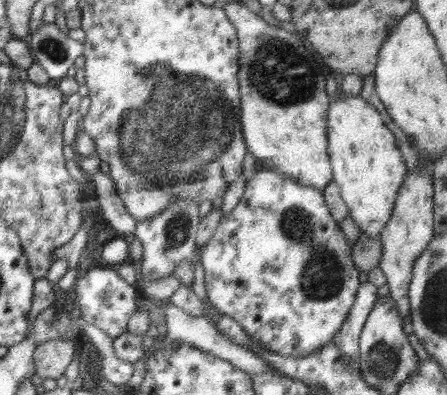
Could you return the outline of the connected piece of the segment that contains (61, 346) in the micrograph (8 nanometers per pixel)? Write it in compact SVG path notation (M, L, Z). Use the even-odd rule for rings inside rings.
M51 339L38 346L34 353L35 371L44 379L58 379L73 361L77 347L71 339Z

